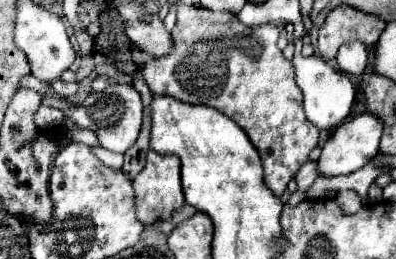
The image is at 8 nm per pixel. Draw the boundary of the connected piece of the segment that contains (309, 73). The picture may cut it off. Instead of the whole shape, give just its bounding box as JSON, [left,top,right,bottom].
[293,37,355,130]

